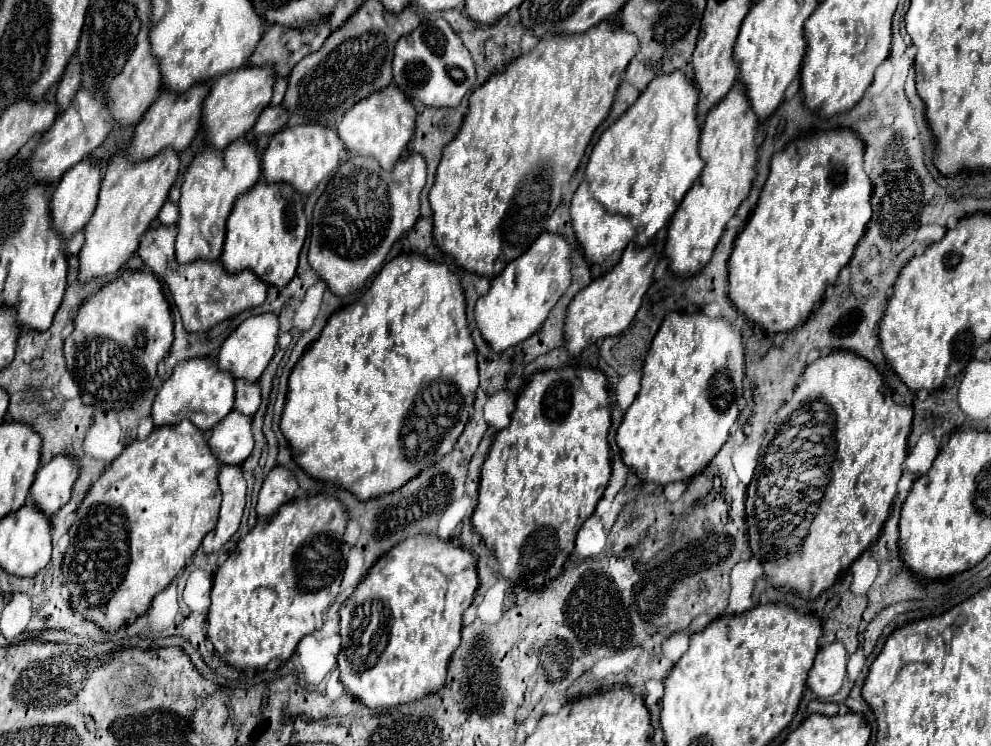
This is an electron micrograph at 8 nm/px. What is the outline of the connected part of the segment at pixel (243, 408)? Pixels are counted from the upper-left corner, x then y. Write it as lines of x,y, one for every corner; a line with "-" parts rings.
236,380
236,404
234,408
238,412
244,412
246,416
254,416
254,412
260,406
260,384
248,382
248,380

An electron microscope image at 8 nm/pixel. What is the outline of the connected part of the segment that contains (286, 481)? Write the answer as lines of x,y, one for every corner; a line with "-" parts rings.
274,466
264,478
262,490
258,494
256,512
258,516
272,516
282,504
290,502
296,494
298,482
294,474
284,466

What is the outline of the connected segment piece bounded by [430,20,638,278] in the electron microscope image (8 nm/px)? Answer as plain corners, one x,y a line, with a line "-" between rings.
606,20
606,22
598,24
594,30
580,34
578,38
566,38
566,34
560,32
556,36
550,36
550,40
540,40
530,52
518,56
504,70
496,72
480,88
474,90
474,94
470,96
468,114
464,118
460,134
444,148
444,154
442,154
442,160
440,160
440,166
438,166
438,172
436,172
436,182
430,190
430,208
432,208
432,218
434,218
436,244
446,254
454,256
454,260
462,268
466,268
470,272
476,272
476,274
482,274
482,276
490,276
490,278
498,276
510,260
514,260
516,256
526,252
526,248
530,248
530,244
546,230
546,222
548,222
550,214
560,204
562,186
570,180
572,172
578,168
578,164
584,156
584,150
590,144
590,138
592,138
594,130
606,120
606,116
610,112
610,106
612,106
612,100
614,100
614,92
616,92
616,88
622,80
622,74
624,74
626,66
636,56
636,52
638,52
638,38
634,34
626,34
620,26

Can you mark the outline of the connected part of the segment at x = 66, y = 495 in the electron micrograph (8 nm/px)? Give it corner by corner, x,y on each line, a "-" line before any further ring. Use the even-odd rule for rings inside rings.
56,454
48,464
44,464
30,488
34,504
48,516
60,510
70,500
70,490
80,476
80,464
76,456

